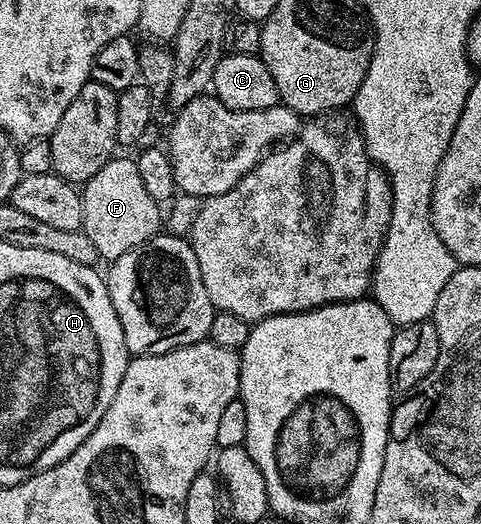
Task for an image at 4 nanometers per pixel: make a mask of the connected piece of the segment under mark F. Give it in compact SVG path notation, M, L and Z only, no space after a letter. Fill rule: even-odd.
M133 157L111 158L96 176L84 183L80 193L84 208L81 230L92 244L96 244L99 259L113 260L124 256L124 252L132 252L132 248L152 240L163 229L163 207L144 189L140 168L136 168Z

